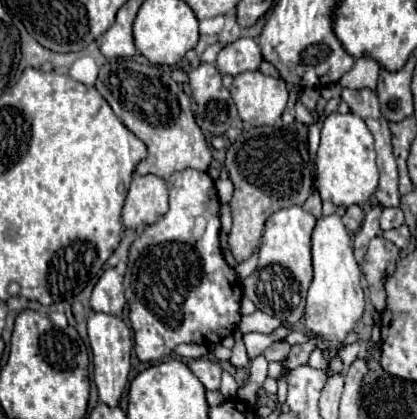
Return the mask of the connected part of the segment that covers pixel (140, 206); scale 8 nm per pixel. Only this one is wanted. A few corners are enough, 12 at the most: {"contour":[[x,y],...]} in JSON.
{"contour":[[134,172],[122,210],[138,230],[168,212],[168,186]]}

